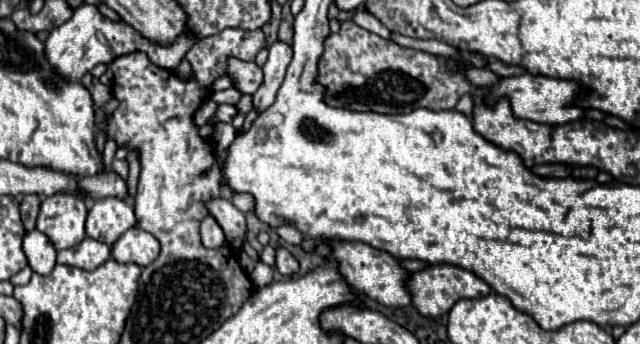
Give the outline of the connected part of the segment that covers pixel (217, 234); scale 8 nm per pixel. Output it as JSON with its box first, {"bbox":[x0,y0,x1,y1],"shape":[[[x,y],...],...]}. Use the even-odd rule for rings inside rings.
{"bbox":[201,215,225,249],"shape":[[[211,215],[205,217],[201,223],[201,239],[203,239],[203,245],[211,247],[211,249],[219,249],[225,245],[223,229],[219,227],[219,223]]]}

